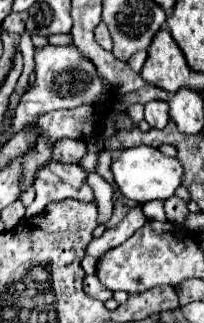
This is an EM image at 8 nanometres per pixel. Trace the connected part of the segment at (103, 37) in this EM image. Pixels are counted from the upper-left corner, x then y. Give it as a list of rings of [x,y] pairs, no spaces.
[[[99,22],[99,26],[95,28],[95,42],[97,42],[103,50],[111,50],[111,48],[113,48],[109,28],[107,28],[103,22]]]

